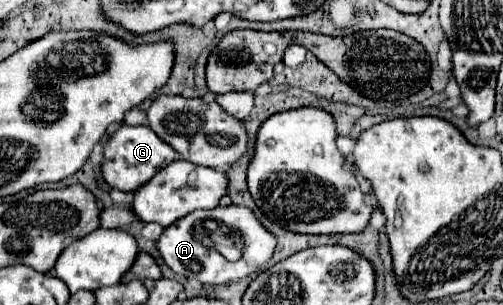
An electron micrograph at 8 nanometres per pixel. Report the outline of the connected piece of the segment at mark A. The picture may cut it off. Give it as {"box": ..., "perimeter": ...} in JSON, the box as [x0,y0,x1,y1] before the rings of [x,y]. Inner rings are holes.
{"box":[157,205,277,285],"perimeter":[[[227,205],[209,211],[193,211],[189,217],[177,221],[163,231],[157,241],[159,253],[171,271],[185,279],[197,279],[205,285],[225,285],[245,277],[251,277],[267,267],[277,247],[277,239],[269,233],[263,223],[255,217],[249,207]],[[235,247],[239,249],[239,259],[229,261],[219,249]]]}

